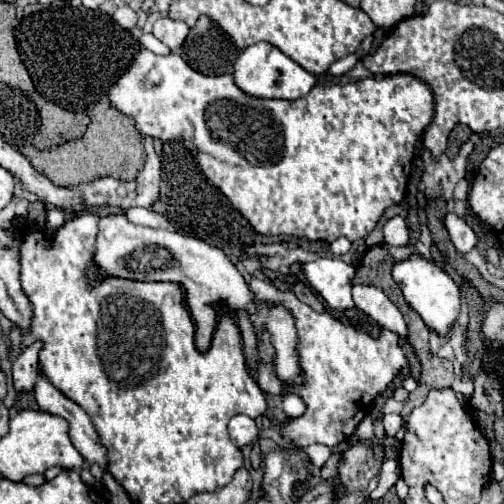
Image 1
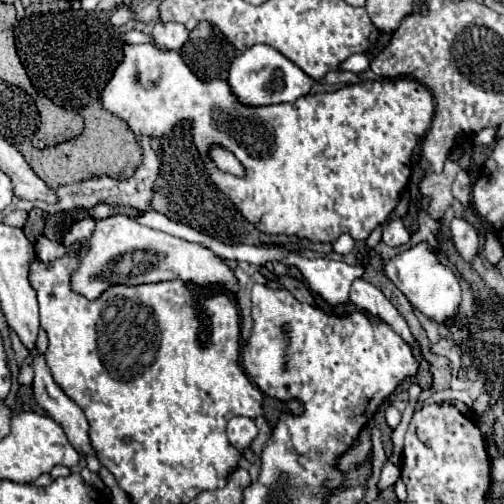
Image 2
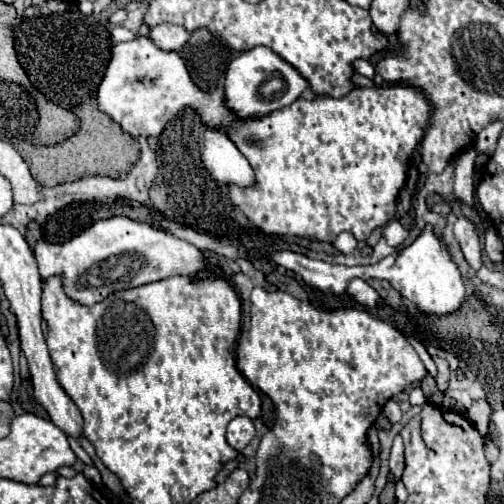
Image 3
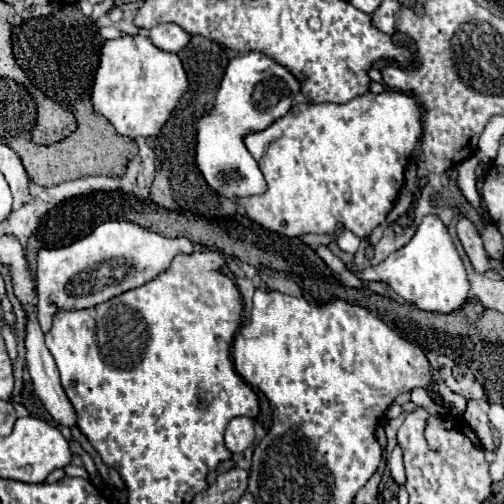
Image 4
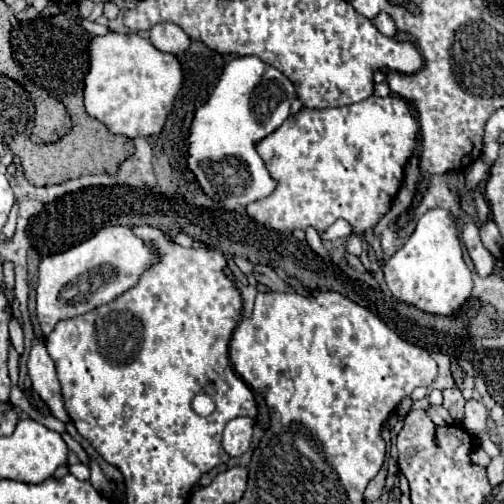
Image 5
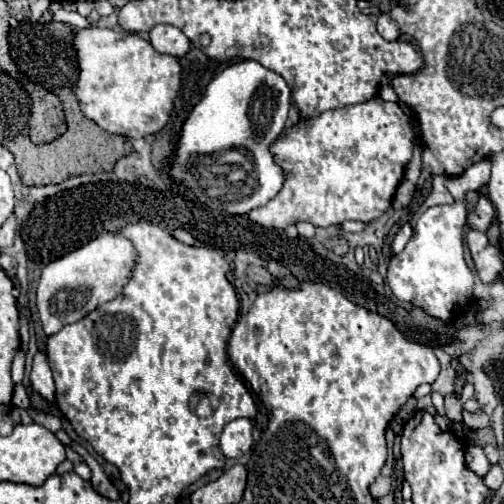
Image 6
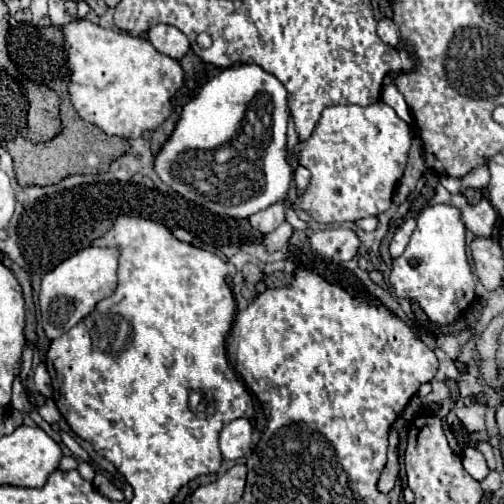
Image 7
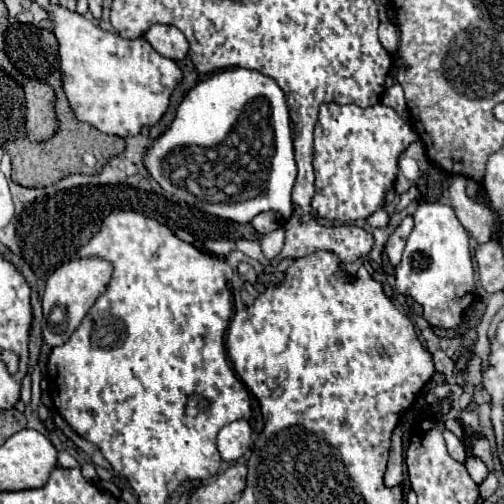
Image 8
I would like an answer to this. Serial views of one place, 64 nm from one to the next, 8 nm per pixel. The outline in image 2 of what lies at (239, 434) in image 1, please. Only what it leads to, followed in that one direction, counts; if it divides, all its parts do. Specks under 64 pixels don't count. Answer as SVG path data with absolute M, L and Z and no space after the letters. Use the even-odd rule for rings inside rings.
M236 416L236 418L232 418L232 420L228 422L226 432L228 432L230 444L232 444L236 450L244 450L244 448L248 448L250 442L256 438L258 428L256 428L256 424L254 424L252 418Z

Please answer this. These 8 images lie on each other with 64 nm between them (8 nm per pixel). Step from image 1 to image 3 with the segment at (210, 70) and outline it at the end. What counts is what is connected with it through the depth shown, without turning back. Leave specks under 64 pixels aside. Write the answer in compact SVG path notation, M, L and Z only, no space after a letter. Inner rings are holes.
M196 30L178 54L200 90L212 92L224 86L224 74L232 52L220 38L212 36L208 30Z

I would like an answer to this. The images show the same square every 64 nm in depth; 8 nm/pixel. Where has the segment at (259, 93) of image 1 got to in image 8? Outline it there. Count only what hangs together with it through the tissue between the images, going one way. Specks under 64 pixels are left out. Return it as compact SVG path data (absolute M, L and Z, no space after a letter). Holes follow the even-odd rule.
M230 68L216 72L214 76L198 82L184 96L172 124L146 148L144 166L168 194L212 216L248 224L254 216L274 210L288 218L292 214L290 194L298 166L294 160L290 114L284 92L272 78L256 70Z

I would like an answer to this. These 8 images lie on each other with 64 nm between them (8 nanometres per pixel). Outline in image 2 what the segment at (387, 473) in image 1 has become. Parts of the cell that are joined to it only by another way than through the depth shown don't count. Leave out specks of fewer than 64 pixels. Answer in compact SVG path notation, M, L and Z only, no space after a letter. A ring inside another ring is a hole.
M386 462L384 470L382 470L382 476L380 476L380 482L378 482L378 488L384 490L384 488L392 486L398 478L400 478L400 468L394 466L392 462Z

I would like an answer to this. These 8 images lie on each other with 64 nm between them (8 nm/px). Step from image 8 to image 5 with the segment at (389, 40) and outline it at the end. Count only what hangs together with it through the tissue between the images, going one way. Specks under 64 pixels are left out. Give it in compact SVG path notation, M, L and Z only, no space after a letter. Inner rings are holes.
M380 12L380 14L374 18L374 24L376 24L376 28L378 28L384 36L388 36L388 38L392 38L392 36L396 34L396 24L394 24L394 20L392 20L386 12Z

